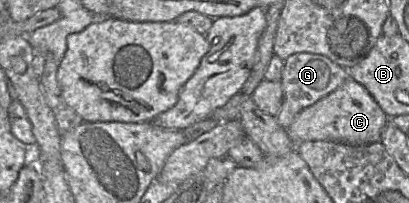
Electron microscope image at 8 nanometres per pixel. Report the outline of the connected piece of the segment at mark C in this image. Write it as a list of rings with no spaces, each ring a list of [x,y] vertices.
[[[350,77],[335,91],[302,110],[286,130],[295,143],[333,141],[350,145],[380,142],[381,132],[390,118],[370,93]]]

